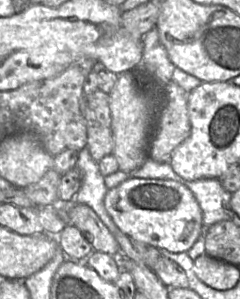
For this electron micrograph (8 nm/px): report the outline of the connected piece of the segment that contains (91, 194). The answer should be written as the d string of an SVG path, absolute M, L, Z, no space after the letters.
M86 146L79 151L76 166L80 169L83 178L81 187L73 196L70 204L77 203L91 207L110 233L115 236L120 229L115 225L104 206L104 198L108 189L99 171L98 162L92 159Z

